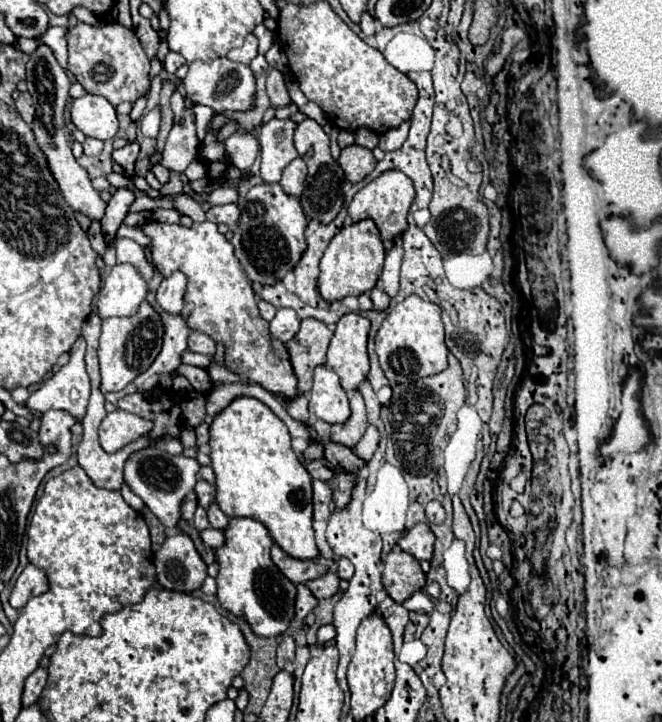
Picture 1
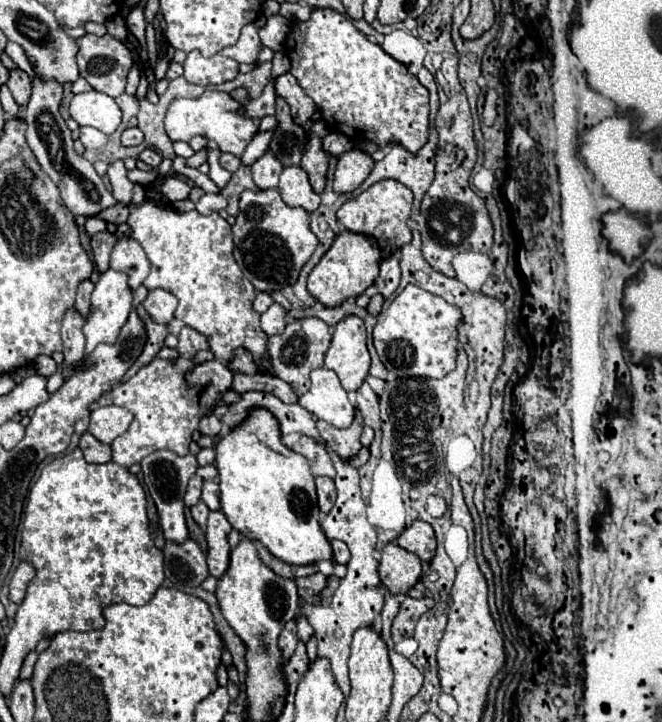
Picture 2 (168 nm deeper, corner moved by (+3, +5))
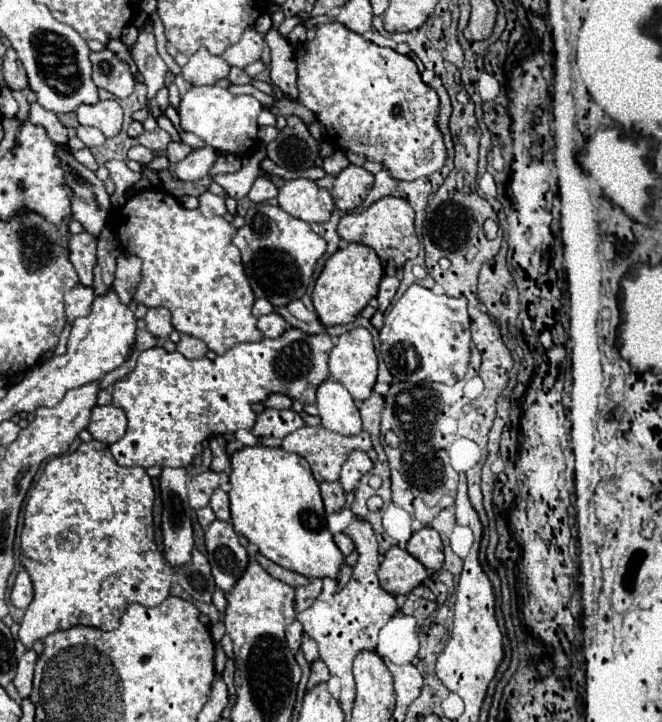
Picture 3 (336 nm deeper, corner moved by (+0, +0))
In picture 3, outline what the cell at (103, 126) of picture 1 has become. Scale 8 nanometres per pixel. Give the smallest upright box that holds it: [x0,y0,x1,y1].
[76,100,122,136]

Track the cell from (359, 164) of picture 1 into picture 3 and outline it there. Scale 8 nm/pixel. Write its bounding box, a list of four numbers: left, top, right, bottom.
[332,164,362,212]

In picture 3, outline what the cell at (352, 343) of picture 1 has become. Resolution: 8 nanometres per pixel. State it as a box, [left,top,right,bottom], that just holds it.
[330,328,378,400]

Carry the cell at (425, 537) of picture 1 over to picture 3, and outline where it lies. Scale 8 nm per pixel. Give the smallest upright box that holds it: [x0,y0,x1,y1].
[406,528,444,572]

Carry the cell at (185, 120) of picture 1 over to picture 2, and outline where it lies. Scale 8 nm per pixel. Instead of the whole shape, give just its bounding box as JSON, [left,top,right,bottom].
[165,91,257,157]

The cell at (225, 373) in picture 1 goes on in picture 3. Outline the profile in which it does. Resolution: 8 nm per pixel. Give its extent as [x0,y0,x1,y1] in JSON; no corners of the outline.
[264,394,292,410]

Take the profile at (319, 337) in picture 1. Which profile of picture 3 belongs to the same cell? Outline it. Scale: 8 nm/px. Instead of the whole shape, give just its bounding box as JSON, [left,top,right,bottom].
[110,328,334,468]

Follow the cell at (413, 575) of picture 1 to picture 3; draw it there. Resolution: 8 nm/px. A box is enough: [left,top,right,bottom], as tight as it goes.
[378,546,428,596]

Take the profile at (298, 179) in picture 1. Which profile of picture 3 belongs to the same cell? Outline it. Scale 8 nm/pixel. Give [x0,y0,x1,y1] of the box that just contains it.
[278,180,334,224]

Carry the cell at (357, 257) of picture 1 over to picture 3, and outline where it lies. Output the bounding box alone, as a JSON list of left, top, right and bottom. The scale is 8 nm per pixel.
[312,244,384,326]

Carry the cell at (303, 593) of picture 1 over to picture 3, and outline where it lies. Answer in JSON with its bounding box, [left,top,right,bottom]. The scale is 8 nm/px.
[302,638,320,664]

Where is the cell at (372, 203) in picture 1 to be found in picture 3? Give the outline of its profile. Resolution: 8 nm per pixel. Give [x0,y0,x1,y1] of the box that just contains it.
[338,196,420,272]

